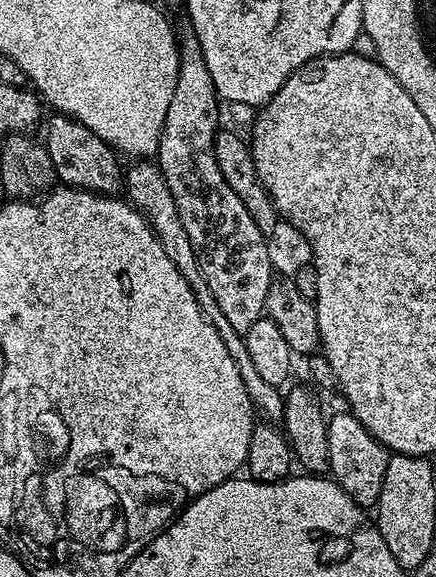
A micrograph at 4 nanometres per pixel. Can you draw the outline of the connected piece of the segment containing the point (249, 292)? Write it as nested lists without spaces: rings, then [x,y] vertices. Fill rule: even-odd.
[[[190,27],[185,28],[180,45],[180,66],[178,67],[178,83],[174,91],[174,99],[170,99],[170,111],[166,111],[166,123],[160,136],[158,164],[166,179],[166,187],[170,187],[170,195],[174,195],[174,204],[178,206],[178,215],[182,215],[182,224],[186,227],[186,235],[190,235],[190,243],[194,247],[194,255],[198,259],[198,267],[206,279],[206,287],[212,291],[218,307],[226,316],[230,326],[243,335],[263,316],[266,295],[274,280],[274,270],[267,254],[266,235],[258,231],[254,219],[250,219],[250,211],[242,207],[242,199],[230,191],[230,183],[222,179],[222,171],[216,158],[216,135],[220,121],[214,79],[210,79],[210,71],[206,67],[206,59],[202,55],[202,47],[198,43],[198,35]]]

